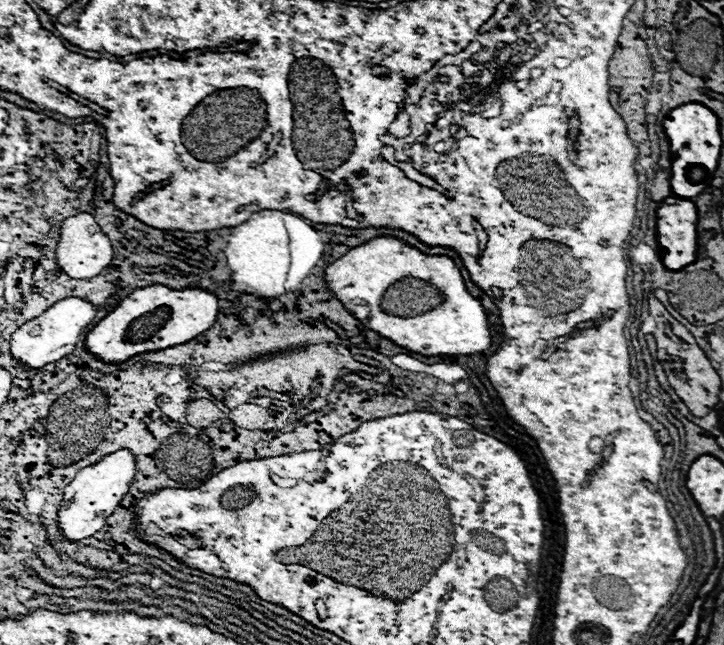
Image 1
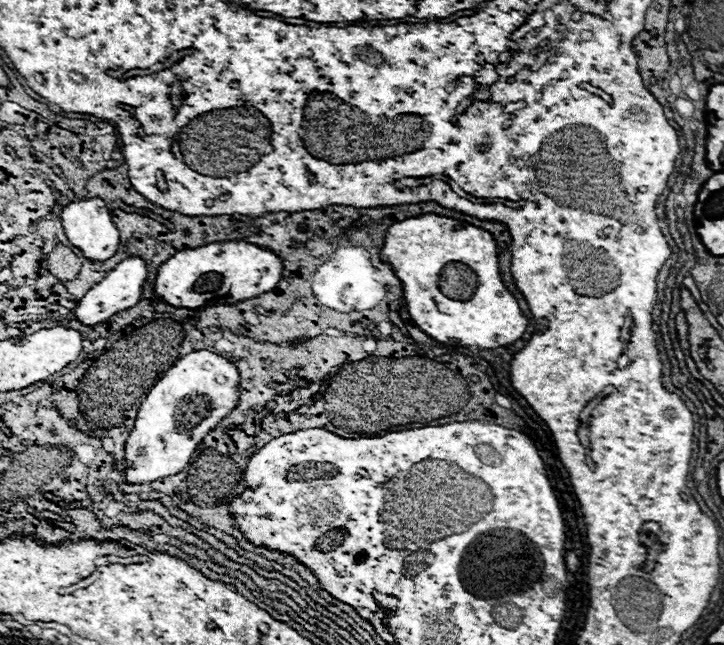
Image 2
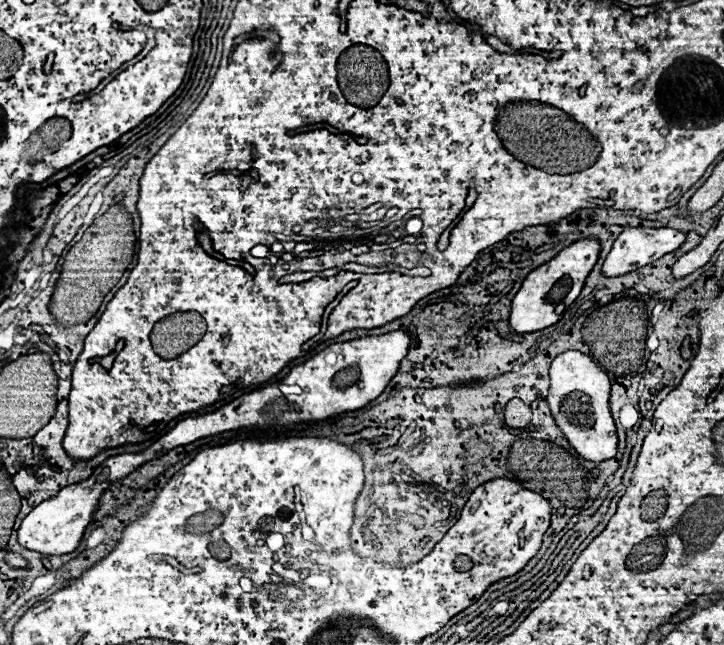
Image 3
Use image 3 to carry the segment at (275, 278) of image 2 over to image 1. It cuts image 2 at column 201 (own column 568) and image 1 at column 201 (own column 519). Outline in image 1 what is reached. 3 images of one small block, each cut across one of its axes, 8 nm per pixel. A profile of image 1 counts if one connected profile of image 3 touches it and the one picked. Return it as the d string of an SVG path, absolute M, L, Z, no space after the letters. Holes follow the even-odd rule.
M160 284L138 288L86 334L84 348L106 364L120 364L136 354L156 352L194 340L196 334L202 334L214 324L216 314L218 300L204 290L170 290Z

